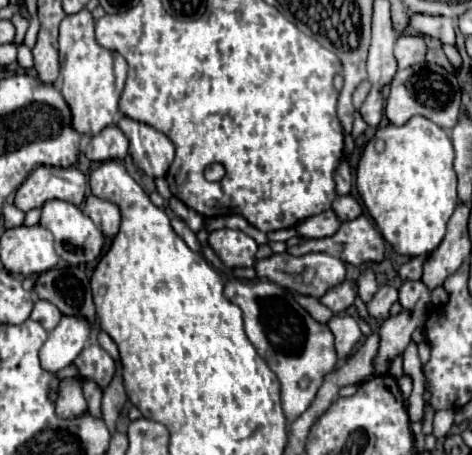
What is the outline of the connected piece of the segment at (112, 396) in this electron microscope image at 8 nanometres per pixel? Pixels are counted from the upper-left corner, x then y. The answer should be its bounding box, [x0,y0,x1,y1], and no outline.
[102,365,126,433]

